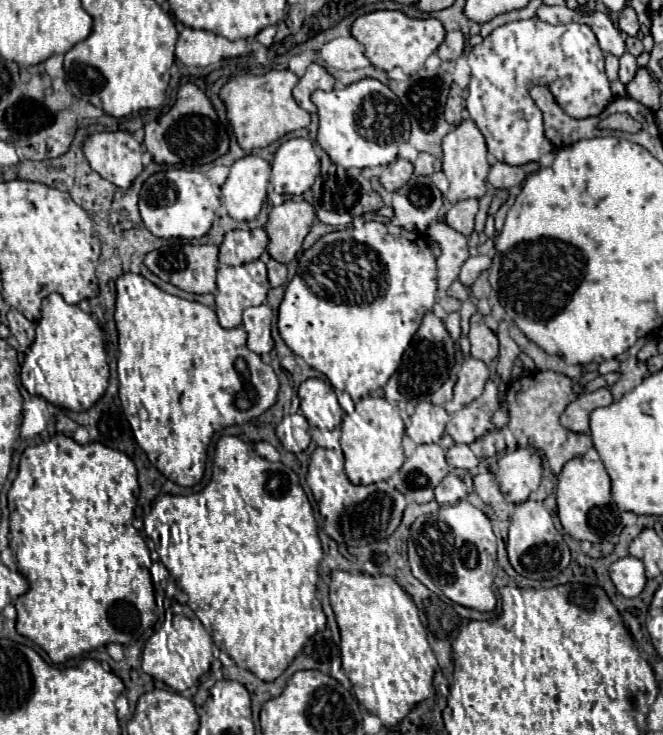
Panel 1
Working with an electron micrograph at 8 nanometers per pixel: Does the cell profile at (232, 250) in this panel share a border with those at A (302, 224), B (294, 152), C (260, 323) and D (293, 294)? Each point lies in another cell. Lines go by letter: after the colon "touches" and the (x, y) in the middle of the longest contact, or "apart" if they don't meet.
A: touches (267, 241)
B: apart
C: apart
D: apart

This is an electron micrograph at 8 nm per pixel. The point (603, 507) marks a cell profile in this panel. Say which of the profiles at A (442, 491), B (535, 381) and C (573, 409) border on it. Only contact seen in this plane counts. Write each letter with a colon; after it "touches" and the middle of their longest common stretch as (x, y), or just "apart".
A: apart
B: touches (566, 462)
C: apart

